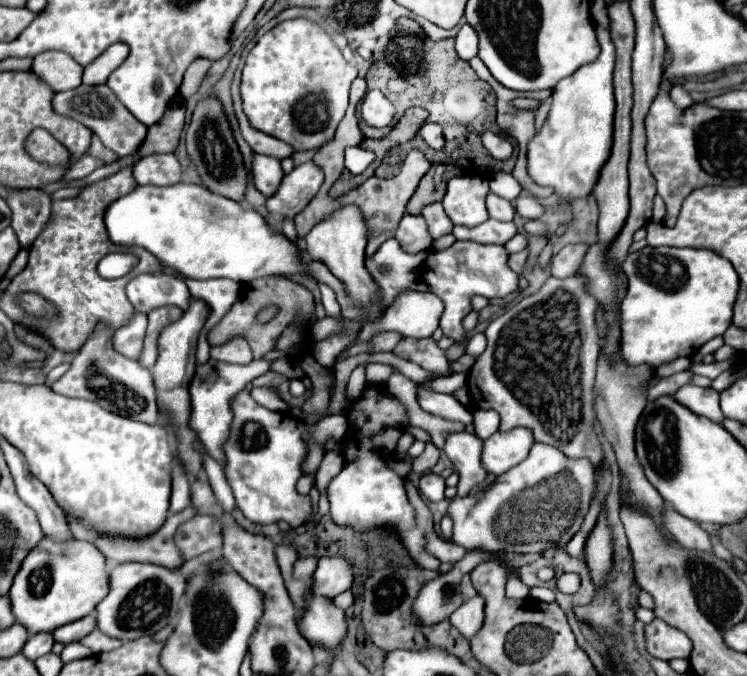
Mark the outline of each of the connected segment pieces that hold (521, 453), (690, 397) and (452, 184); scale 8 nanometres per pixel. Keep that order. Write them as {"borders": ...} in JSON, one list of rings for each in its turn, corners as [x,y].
{"borders":[[[[514,428],[510,432],[496,432],[482,446],[482,466],[488,474],[500,476],[520,464],[534,444],[530,430]]],[[[688,384],[688,386],[682,386],[672,398],[678,404],[692,410],[694,414],[706,416],[712,422],[720,422],[724,418],[722,410],[720,410],[720,404],[718,404],[720,394],[712,388],[700,388],[700,386]]],[[[458,176],[448,182],[448,190],[442,204],[454,224],[472,228],[488,220],[486,194],[488,194],[488,178]]]]}

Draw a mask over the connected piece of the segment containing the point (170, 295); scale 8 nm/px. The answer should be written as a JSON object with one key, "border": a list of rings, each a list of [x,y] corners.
{"border":[[[138,274],[126,286],[126,296],[136,312],[148,314],[152,308],[176,306],[186,310],[190,306],[190,294],[182,280],[170,280],[158,274]]]}

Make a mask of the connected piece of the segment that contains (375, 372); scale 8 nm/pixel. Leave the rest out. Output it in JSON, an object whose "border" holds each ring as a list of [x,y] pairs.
{"border":[[[368,364],[366,366],[366,380],[368,382],[386,382],[392,372],[394,372],[394,368],[388,364]]]}

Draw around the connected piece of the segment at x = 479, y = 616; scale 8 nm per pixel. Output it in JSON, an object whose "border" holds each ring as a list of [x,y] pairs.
{"border":[[[474,596],[472,600],[464,602],[452,616],[450,624],[460,630],[460,634],[466,640],[472,640],[472,636],[482,628],[484,622],[484,600],[480,596]]]}

